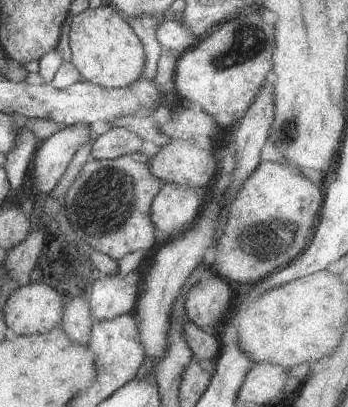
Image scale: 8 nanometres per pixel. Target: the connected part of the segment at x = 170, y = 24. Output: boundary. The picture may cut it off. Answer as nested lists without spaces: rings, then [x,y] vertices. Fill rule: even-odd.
[[[177,16],[168,17],[158,23],[156,39],[164,50],[170,50],[178,57],[192,49],[200,40]]]

